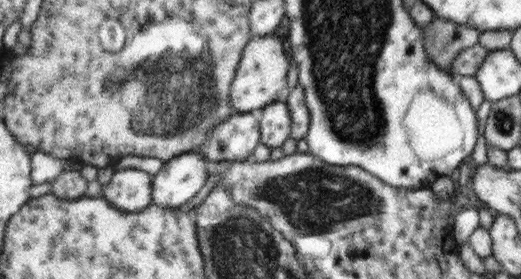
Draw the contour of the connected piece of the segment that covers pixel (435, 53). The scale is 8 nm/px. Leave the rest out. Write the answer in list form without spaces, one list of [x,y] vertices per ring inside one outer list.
[[[438,18],[422,27],[426,55],[448,74],[451,74],[449,70],[454,57],[461,50],[477,45],[480,36],[481,33],[474,28]]]

